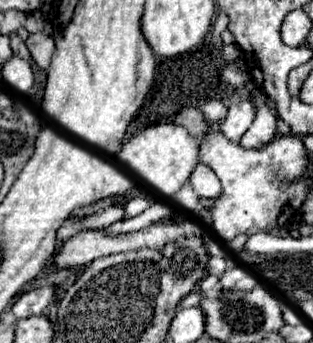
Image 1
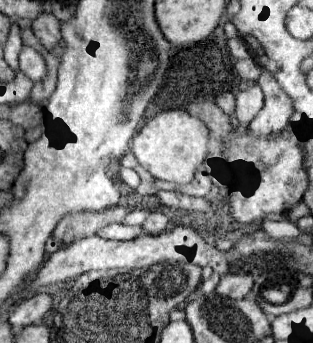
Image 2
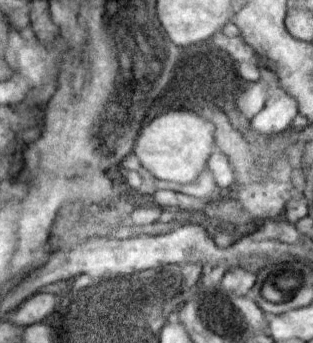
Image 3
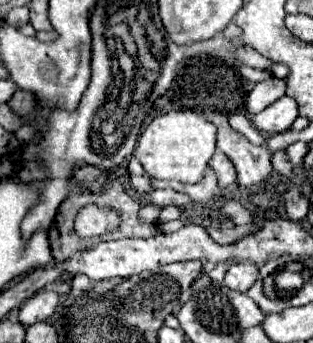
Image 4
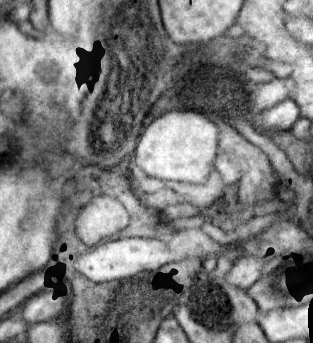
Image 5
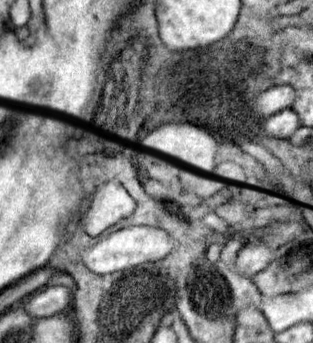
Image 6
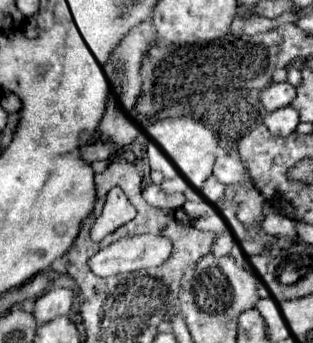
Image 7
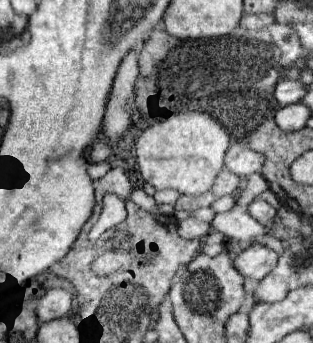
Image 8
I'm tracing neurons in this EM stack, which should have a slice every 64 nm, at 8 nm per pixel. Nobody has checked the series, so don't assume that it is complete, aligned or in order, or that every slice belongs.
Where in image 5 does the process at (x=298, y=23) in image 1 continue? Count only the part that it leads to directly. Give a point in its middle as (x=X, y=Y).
(x=309, y=32)

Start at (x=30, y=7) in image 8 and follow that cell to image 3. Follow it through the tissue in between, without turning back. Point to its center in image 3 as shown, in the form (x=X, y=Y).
(x=18, y=21)

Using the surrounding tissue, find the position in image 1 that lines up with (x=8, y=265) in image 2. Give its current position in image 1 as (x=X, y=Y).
(x=13, y=257)

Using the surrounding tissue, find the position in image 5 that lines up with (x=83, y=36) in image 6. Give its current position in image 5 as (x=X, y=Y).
(x=88, y=24)

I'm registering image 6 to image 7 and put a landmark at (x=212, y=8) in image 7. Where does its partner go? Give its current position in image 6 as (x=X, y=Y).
(x=215, y=9)

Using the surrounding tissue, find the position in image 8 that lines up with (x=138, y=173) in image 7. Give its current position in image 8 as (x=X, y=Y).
(x=130, y=178)

